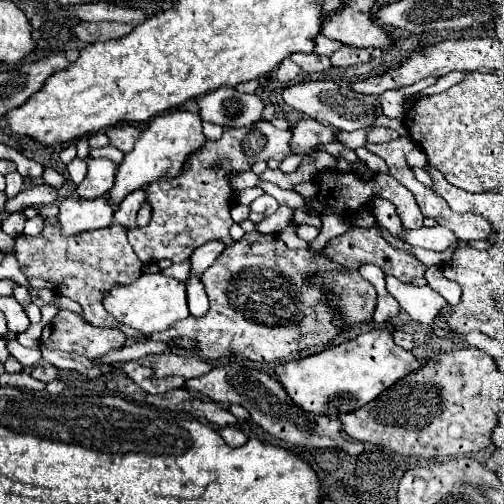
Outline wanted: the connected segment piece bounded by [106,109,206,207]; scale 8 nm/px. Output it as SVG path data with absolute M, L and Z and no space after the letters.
M174 109L174 111L166 111L158 117L154 117L150 121L150 125L138 137L134 149L130 153L126 153L122 165L118 165L114 185L106 193L108 201L114 207L118 207L128 193L132 193L140 187L146 187L146 183L156 181L160 177L176 177L180 173L180 167L188 159L188 155L192 151L196 151L198 147L202 147L204 141L206 141L206 137L202 133L202 119L200 119L198 111Z

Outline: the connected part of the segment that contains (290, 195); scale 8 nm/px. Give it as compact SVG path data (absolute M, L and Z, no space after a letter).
M262 181L259 187L265 193L272 195L280 205L286 205L293 210L304 206L304 199L295 191L282 190L277 185L267 181Z

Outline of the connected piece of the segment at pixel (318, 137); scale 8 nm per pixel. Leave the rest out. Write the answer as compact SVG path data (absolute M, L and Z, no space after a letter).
M302 119L292 127L290 149L296 155L306 155L318 143L332 143L334 139L336 139L336 133L332 127L316 123L314 119Z

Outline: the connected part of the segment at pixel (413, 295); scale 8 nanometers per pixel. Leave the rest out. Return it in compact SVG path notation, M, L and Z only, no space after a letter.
M386 277L388 293L400 303L400 307L418 323L432 325L434 319L446 309L446 299L430 287L416 287L402 283L396 277Z

